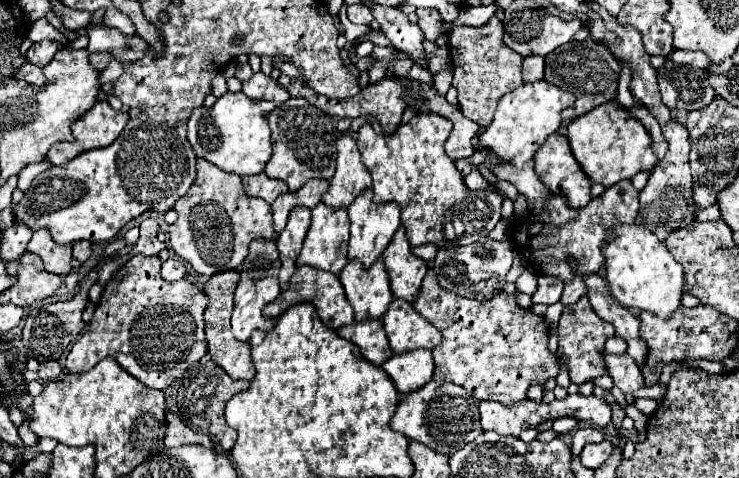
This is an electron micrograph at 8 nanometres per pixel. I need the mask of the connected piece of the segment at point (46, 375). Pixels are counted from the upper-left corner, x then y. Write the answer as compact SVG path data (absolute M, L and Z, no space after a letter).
M45 361L45 363L39 365L37 375L39 375L41 381L53 381L53 379L61 377L61 367L59 367L57 361Z

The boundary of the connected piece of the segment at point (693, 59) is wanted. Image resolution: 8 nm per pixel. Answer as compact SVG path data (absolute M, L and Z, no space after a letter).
M675 49L669 55L669 59L673 59L675 63L681 63L681 65L697 65L701 69L705 69L709 65L707 55L701 51L679 51L679 49Z

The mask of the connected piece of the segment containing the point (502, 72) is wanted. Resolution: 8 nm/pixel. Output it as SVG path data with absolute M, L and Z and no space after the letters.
M491 17L481 27L467 25L455 27L451 31L449 55L453 67L453 87L459 93L457 99L463 115L473 119L481 127L487 127L493 119L499 99L523 83L521 79L523 57L503 43L503 25L497 17Z

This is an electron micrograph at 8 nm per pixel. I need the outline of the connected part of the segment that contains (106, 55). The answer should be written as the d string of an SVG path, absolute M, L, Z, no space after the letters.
M101 51L101 53L91 53L89 55L89 63L95 67L95 71L103 71L115 57L113 57L113 53L109 53L109 51Z

